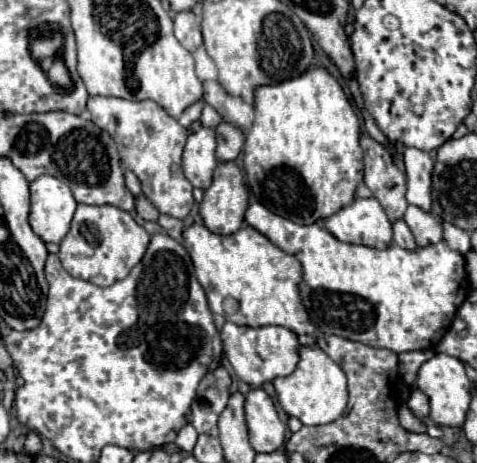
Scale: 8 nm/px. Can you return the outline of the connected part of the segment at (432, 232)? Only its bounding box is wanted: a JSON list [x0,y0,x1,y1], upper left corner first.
[405,206,443,246]

